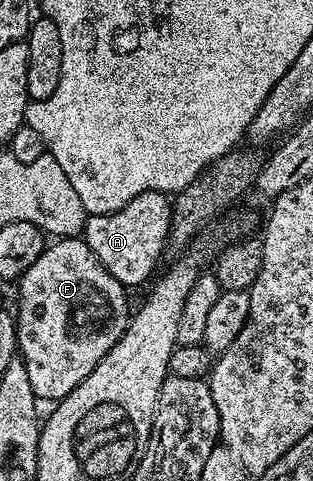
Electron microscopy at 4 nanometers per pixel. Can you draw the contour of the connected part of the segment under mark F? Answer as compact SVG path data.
M83 238L54 239L45 247L43 254L31 262L16 288L17 351L20 360L27 366L31 390L41 402L62 400L75 390L75 386L79 386L79 382L83 382L83 378L87 378L87 374L91 374L91 370L95 370L111 346L123 338L131 319L131 307L125 297L127 289L101 265Z

